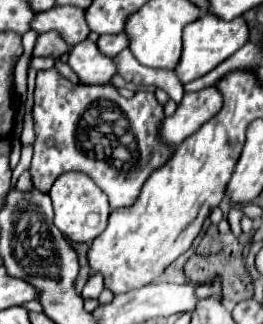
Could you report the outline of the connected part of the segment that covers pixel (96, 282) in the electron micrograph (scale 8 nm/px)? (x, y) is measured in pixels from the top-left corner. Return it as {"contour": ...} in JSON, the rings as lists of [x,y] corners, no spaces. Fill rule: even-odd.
{"contour":[[[89,277],[87,285],[83,287],[81,297],[83,299],[97,299],[101,291],[103,291],[103,277]]]}

